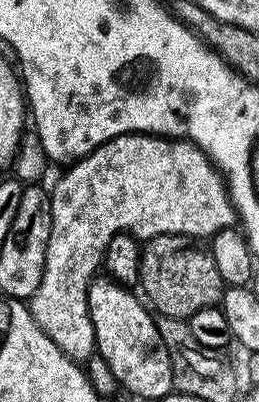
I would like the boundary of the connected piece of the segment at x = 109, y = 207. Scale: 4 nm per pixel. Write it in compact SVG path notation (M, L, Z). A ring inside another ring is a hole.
M144 133L117 135L96 147L90 155L70 162L62 171L65 172L58 177L57 184L51 187L51 233L43 277L27 306L39 329L59 345L68 359L86 361L95 355L97 342L91 321L87 318L85 294L98 274L105 246L116 235L128 232L141 241L154 239L157 235L179 235L193 241L205 241L219 231L232 228L238 217L221 172L194 143L183 139Z

